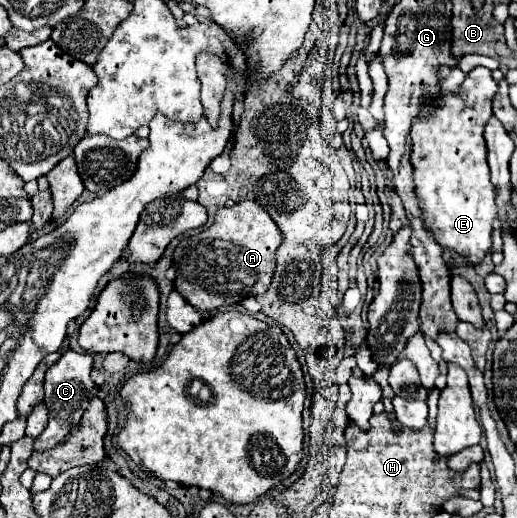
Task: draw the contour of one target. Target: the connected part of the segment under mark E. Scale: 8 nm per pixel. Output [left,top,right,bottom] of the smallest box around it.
[411,68,497,266]

